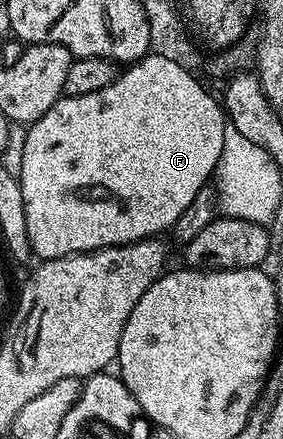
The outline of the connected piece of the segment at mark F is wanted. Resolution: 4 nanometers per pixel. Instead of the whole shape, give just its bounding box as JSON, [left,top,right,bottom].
[17,53,229,260]

